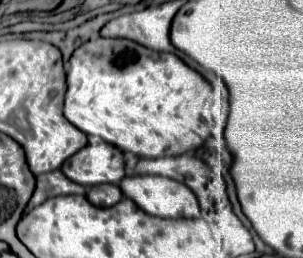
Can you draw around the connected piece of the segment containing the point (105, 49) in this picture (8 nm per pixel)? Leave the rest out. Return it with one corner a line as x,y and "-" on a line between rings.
94,36
92,40
88,40
86,44
82,44
70,58
70,70
68,70
68,92
66,92
66,102
64,102
64,116
76,126
80,128
84,134
92,134
92,136
100,136
104,142
120,148
122,152
132,152
138,158
160,158
160,156
180,156
186,154
188,150
196,150
200,148
208,138
210,138
210,128
206,124
206,120
200,114
200,106
204,106
208,102
208,98
214,94
212,92
212,84
202,78
196,70
192,70
190,66
186,66
178,56
174,54
166,54
166,52
154,52
148,50
132,40
122,40
122,38
102,38
102,36

